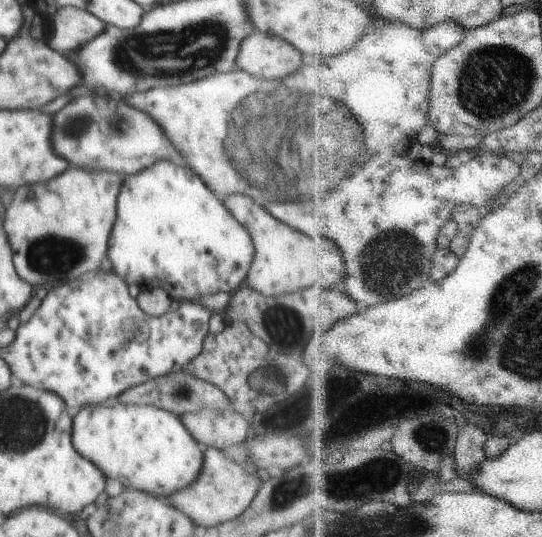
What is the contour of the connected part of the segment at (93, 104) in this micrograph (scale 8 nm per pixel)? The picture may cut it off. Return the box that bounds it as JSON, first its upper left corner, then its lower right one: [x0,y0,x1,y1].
[52,95,186,177]

